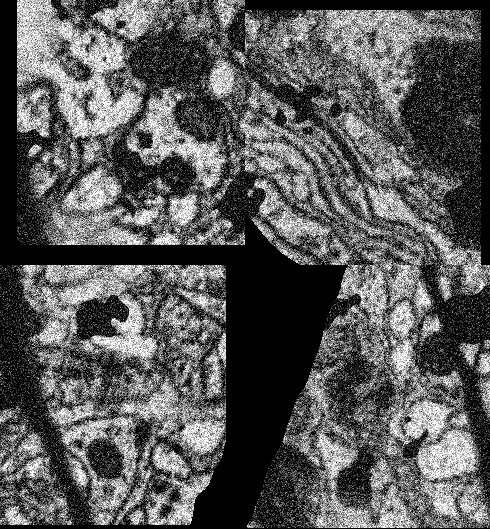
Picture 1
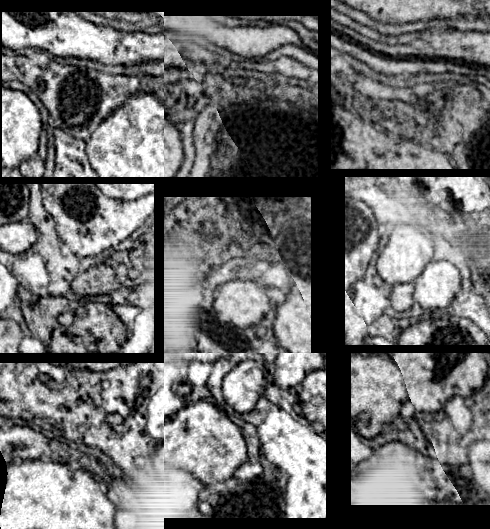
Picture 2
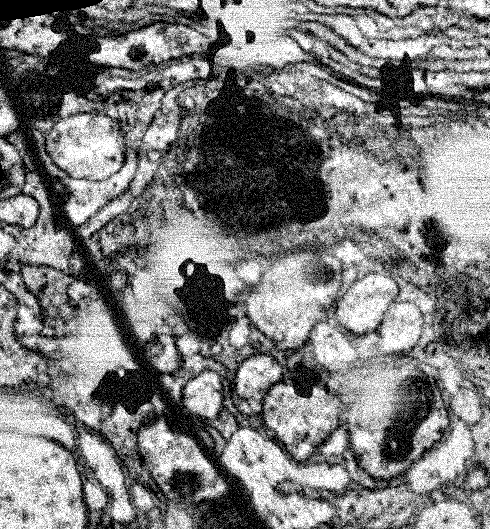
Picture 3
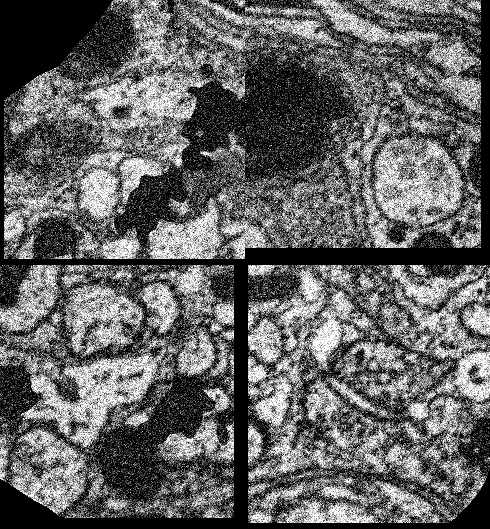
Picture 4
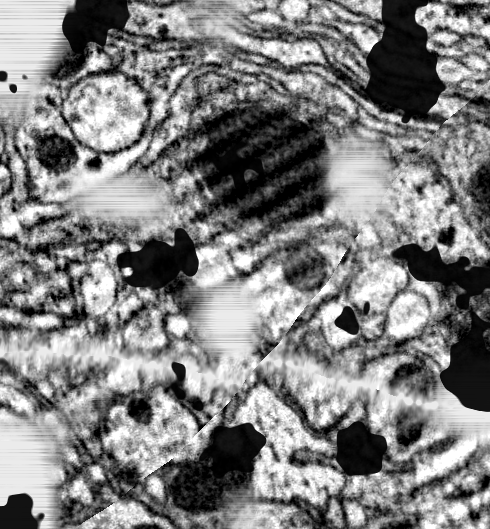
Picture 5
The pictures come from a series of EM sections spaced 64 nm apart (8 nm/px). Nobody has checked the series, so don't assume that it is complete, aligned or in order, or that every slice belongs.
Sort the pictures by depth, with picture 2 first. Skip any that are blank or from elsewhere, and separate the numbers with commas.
2, 4, 5, 3, 1

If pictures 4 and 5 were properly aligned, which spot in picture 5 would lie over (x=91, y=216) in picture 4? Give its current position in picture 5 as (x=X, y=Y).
(x=400, y=338)

